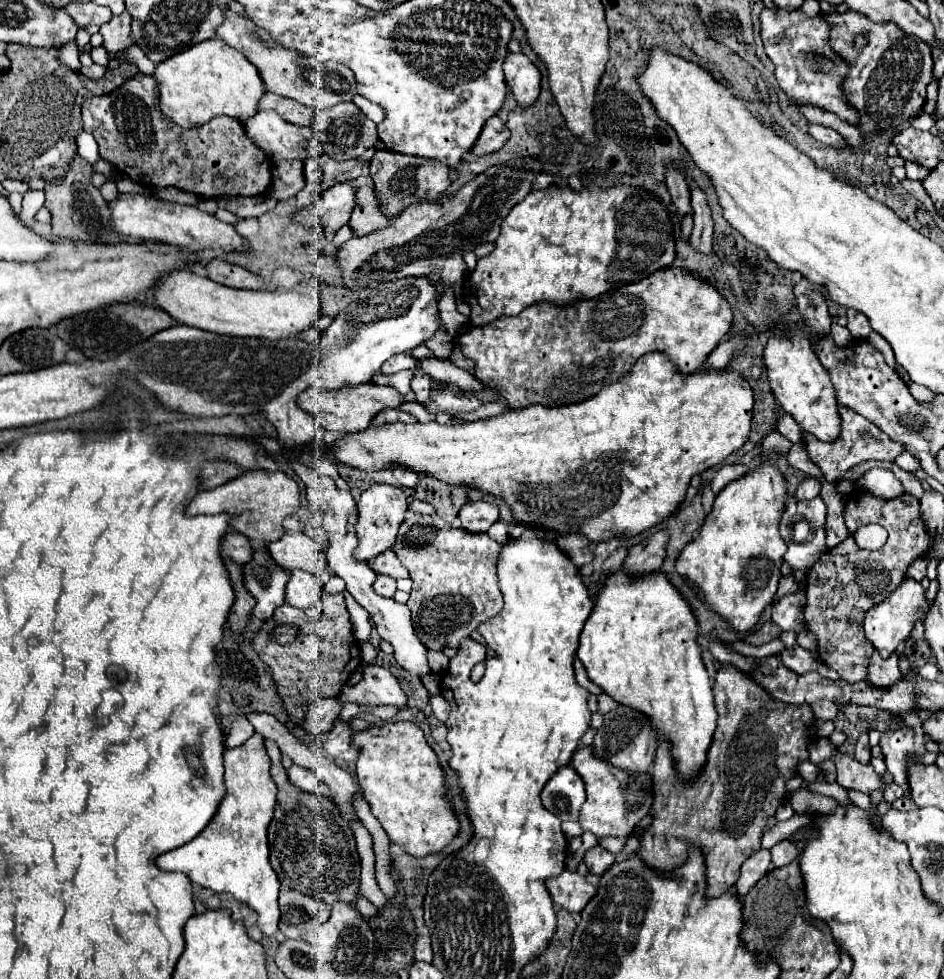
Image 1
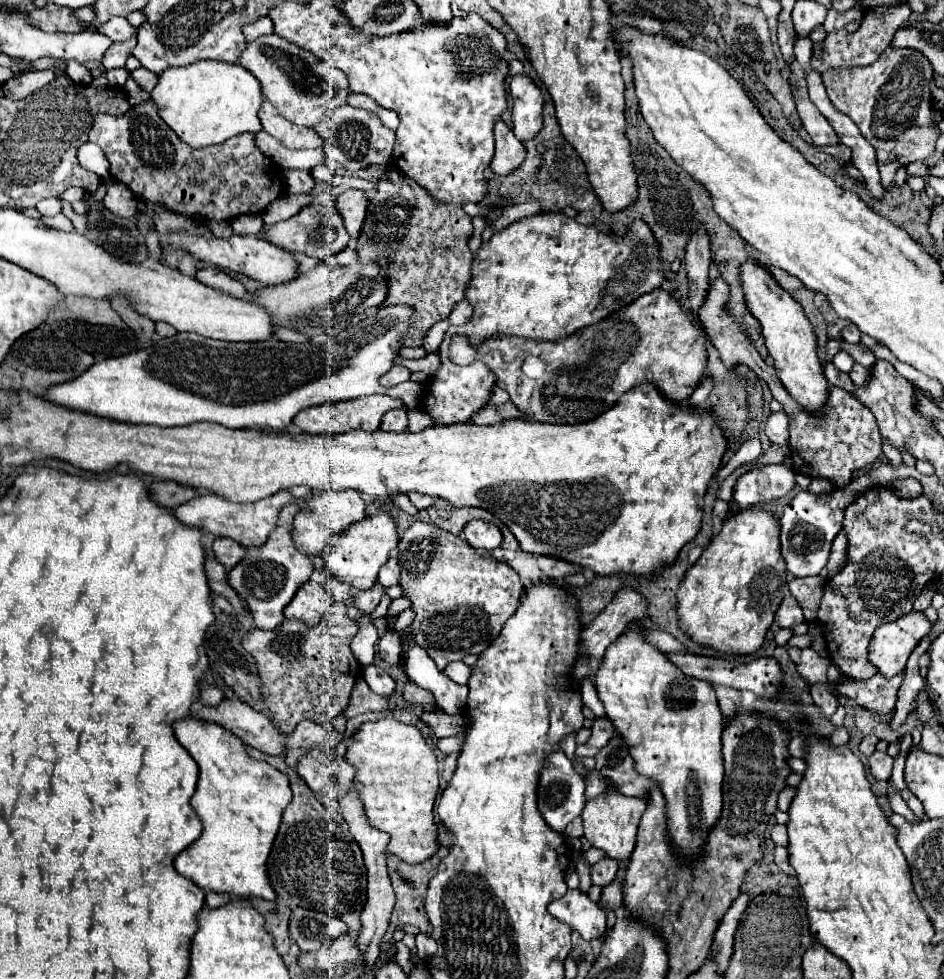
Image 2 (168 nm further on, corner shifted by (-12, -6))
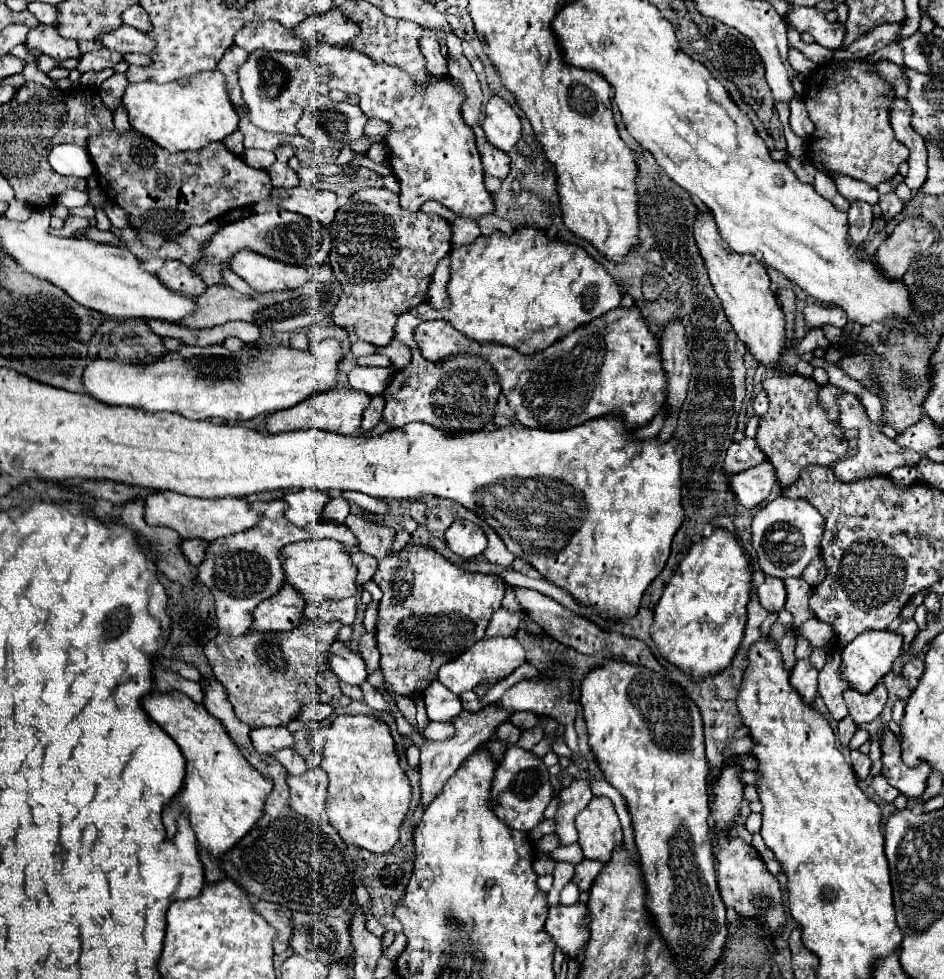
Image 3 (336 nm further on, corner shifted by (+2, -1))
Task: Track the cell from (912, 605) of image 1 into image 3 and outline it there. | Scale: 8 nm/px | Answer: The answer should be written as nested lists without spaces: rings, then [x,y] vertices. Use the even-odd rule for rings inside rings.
[[[864,630],[864,634],[858,634],[844,650],[842,650],[842,674],[850,682],[852,688],[858,692],[870,692],[884,674],[888,674],[900,656],[904,646],[904,638],[900,632],[890,630]]]

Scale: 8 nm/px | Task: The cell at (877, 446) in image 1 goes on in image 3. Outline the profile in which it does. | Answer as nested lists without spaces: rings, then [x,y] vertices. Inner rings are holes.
[[[780,372],[774,378],[762,382],[768,394],[770,408],[758,424],[758,446],[766,452],[776,470],[776,478],[782,486],[790,486],[800,476],[804,466],[830,466],[842,460],[848,452],[848,440],[844,440],[844,428],[828,418],[828,410],[818,404],[820,386],[812,376],[800,376],[796,372]]]

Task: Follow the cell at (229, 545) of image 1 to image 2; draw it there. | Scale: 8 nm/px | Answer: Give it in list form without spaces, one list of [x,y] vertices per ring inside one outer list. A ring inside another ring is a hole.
[[[218,537],[212,545],[212,551],[216,561],[222,563],[226,569],[232,569],[238,561],[242,561],[242,555],[244,555],[244,547],[226,537]]]

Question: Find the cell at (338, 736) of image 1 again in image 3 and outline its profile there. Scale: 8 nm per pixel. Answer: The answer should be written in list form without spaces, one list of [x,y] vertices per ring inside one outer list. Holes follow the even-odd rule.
[[[314,768],[304,776],[290,776],[288,786],[292,810],[316,822],[322,822],[326,818],[324,800],[328,796],[328,774],[324,774],[324,770]]]

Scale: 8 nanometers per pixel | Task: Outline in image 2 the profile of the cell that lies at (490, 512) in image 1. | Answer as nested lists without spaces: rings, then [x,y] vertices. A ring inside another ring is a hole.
[[[474,519],[464,527],[464,537],[470,547],[482,549],[482,551],[492,551],[492,549],[500,547],[500,543],[502,543],[500,529],[492,523],[486,523],[480,519]]]

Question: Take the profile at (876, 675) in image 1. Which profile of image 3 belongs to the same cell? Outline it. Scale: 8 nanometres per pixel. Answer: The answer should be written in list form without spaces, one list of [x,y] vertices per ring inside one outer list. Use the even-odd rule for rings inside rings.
[[[884,682],[876,684],[868,694],[860,694],[858,690],[846,688],[844,690],[844,702],[848,706],[848,712],[852,716],[852,720],[856,724],[864,724],[864,722],[872,722],[884,708],[884,702],[888,698]]]

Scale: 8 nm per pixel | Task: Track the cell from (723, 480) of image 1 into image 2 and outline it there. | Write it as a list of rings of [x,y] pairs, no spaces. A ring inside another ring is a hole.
[[[766,465],[744,473],[734,489],[734,501],[742,509],[780,499],[796,485],[794,471],[788,465]]]

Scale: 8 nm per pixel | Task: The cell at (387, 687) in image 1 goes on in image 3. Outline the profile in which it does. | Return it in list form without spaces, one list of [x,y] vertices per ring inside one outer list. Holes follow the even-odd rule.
[[[334,642],[332,644],[328,664],[330,664],[332,672],[342,682],[348,682],[348,684],[360,686],[366,680],[366,676],[368,676],[364,660],[358,654],[354,654],[350,648],[346,648],[342,642]]]

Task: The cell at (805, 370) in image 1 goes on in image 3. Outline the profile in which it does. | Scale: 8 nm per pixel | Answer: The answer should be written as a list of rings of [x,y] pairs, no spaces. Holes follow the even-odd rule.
[[[698,214],[694,222],[694,238],[698,244],[698,250],[704,258],[710,282],[714,286],[714,292],[722,300],[724,312],[734,326],[738,338],[748,346],[752,356],[764,366],[764,368],[776,368],[780,364],[784,342],[786,342],[786,318],[784,312],[776,300],[776,294],[772,290],[766,266],[748,254],[736,254],[734,250],[728,250],[724,238],[720,238],[720,232],[716,230],[716,224],[712,216]]]

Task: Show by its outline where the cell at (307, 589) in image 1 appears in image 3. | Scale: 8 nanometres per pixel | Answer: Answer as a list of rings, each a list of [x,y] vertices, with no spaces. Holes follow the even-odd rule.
[[[284,584],[280,592],[264,602],[254,610],[254,630],[264,632],[286,632],[294,630],[304,618],[306,602],[292,590],[292,586]]]

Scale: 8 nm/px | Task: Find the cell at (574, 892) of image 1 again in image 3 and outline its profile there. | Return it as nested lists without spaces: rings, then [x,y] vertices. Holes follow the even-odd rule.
[[[582,902],[574,906],[556,904],[550,908],[544,928],[564,954],[578,956],[588,942],[588,906]]]

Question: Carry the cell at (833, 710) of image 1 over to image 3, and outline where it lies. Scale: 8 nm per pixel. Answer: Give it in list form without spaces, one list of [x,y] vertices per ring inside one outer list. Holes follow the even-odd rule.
[[[798,660],[790,672],[790,684],[802,696],[804,702],[812,704],[818,694],[818,672],[812,668],[810,660]]]

